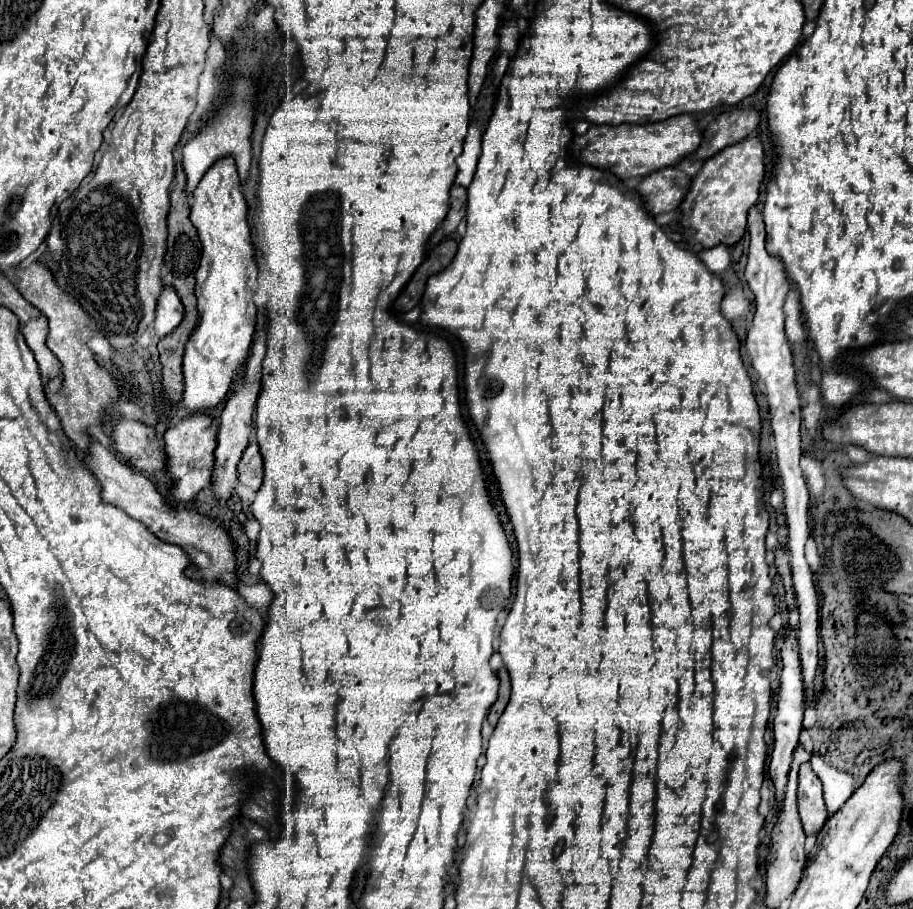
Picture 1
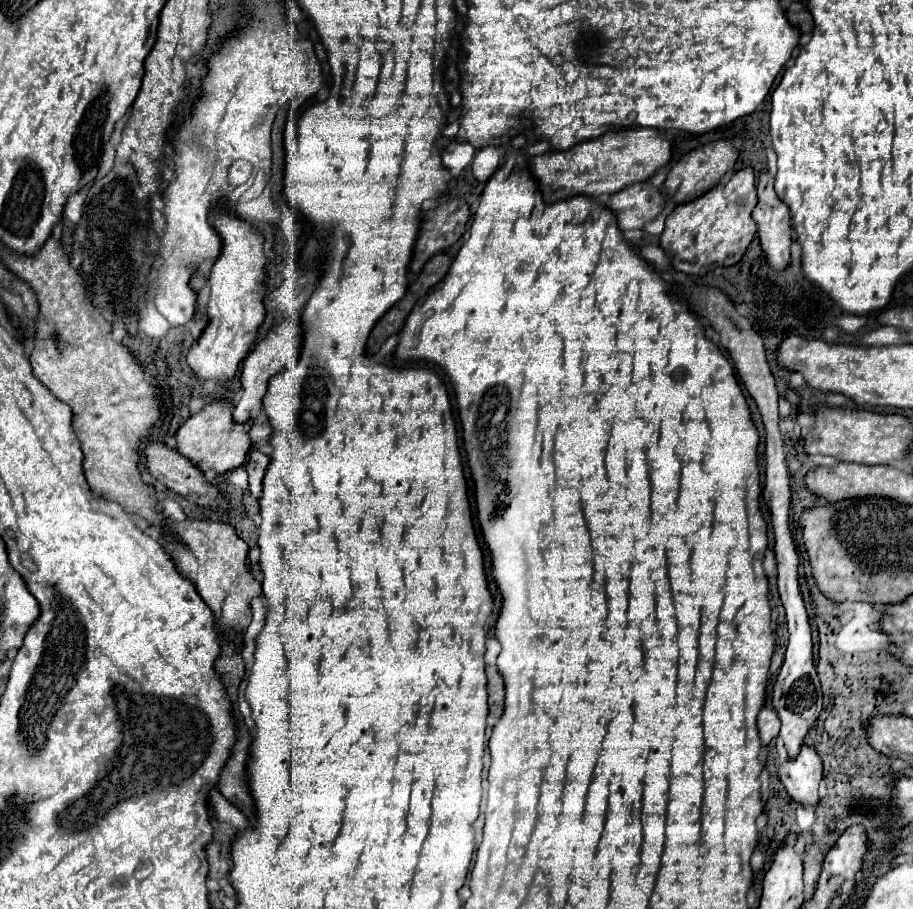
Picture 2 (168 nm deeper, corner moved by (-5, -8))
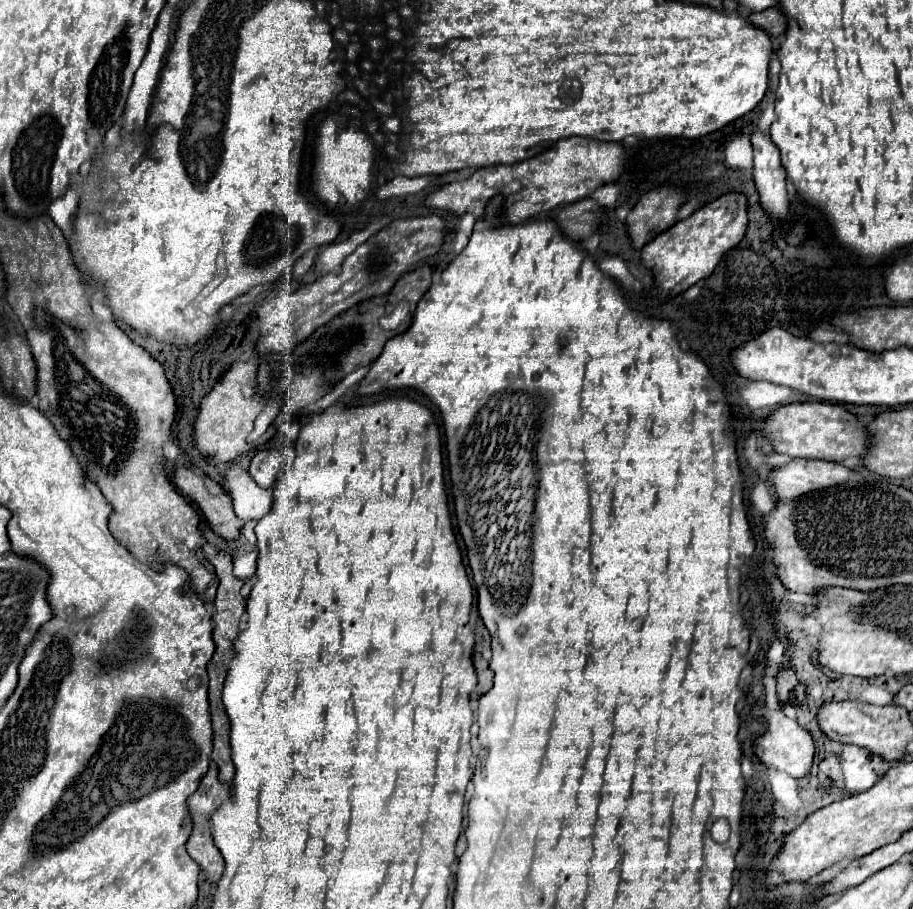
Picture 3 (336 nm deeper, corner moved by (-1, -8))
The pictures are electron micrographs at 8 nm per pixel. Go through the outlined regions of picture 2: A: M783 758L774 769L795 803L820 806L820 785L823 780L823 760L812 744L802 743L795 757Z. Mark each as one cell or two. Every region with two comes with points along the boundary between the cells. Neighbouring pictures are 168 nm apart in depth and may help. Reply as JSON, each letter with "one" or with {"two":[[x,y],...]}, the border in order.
{"A":"one"}

